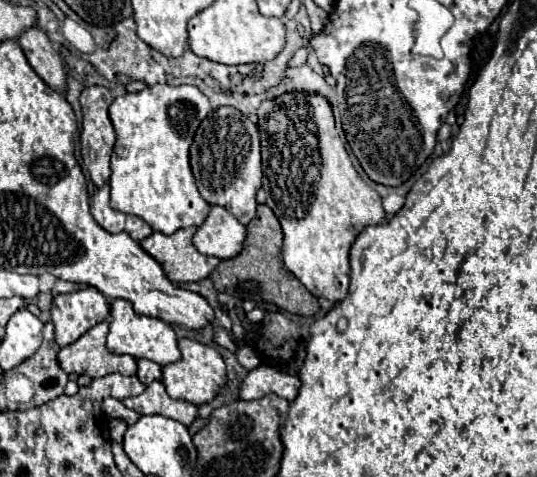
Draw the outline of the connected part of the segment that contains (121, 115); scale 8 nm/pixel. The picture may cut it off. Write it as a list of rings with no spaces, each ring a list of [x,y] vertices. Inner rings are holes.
[[[154,84],[140,92],[126,92],[110,104],[108,114],[116,132],[110,160],[110,202],[114,210],[138,216],[162,234],[204,222],[210,204],[194,184],[188,148],[208,112],[210,102],[196,86]]]

